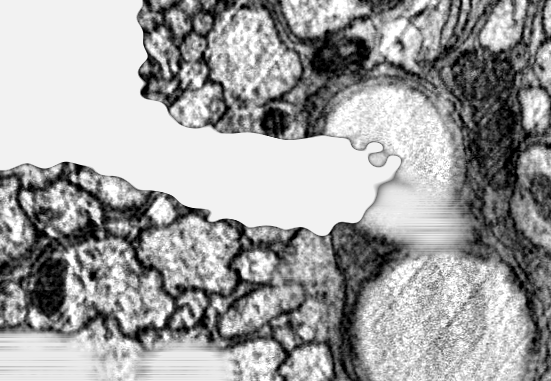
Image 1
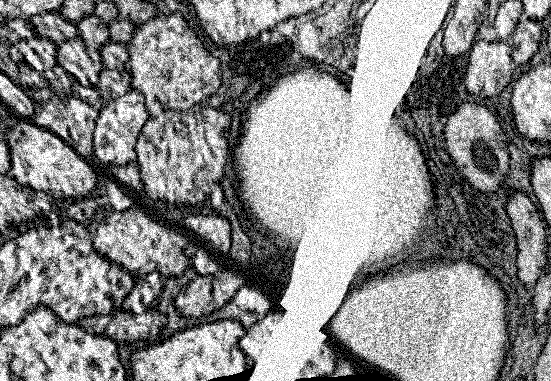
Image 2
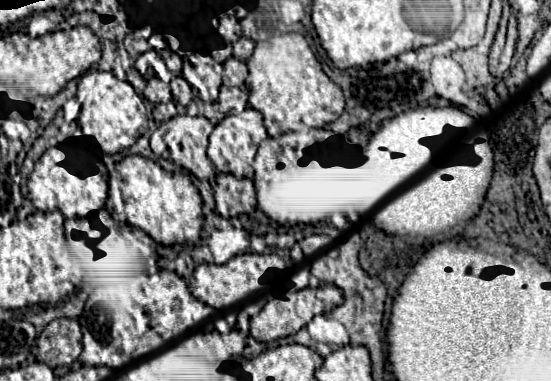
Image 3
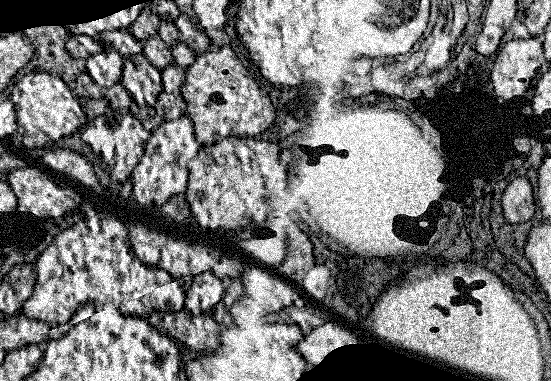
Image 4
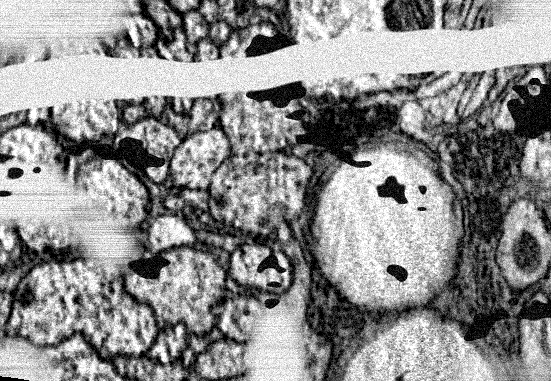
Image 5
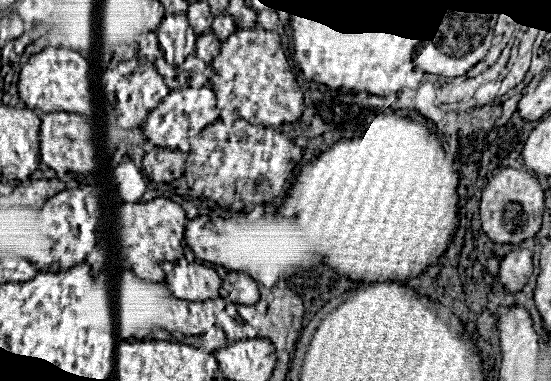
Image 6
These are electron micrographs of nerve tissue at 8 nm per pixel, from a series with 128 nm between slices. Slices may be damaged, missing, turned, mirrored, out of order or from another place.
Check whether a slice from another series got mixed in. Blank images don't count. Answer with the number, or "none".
none

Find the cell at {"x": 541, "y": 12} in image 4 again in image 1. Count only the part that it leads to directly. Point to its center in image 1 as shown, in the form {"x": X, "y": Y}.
{"x": 549, "y": 61}

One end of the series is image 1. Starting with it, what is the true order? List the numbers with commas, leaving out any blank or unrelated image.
1, 3, 5, 2, 6, 4

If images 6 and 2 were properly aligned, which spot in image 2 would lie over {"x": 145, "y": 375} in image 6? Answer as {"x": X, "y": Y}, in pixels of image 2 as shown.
{"x": 187, "y": 368}

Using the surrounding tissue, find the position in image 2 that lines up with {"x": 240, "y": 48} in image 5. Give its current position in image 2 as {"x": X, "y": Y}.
{"x": 149, "y": 42}

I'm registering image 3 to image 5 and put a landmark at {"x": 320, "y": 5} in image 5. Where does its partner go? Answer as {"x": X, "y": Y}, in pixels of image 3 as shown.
{"x": 342, "y": 14}

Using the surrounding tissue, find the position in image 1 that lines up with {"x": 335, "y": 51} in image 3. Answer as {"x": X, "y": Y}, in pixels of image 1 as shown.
{"x": 293, "y": 24}

